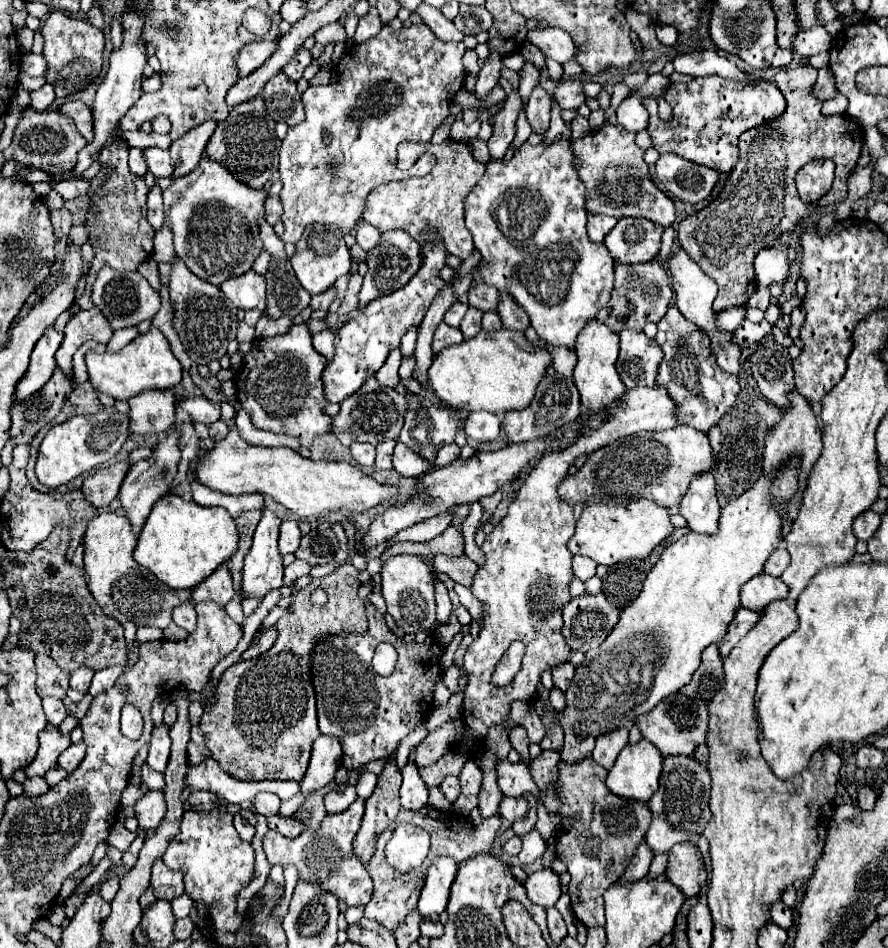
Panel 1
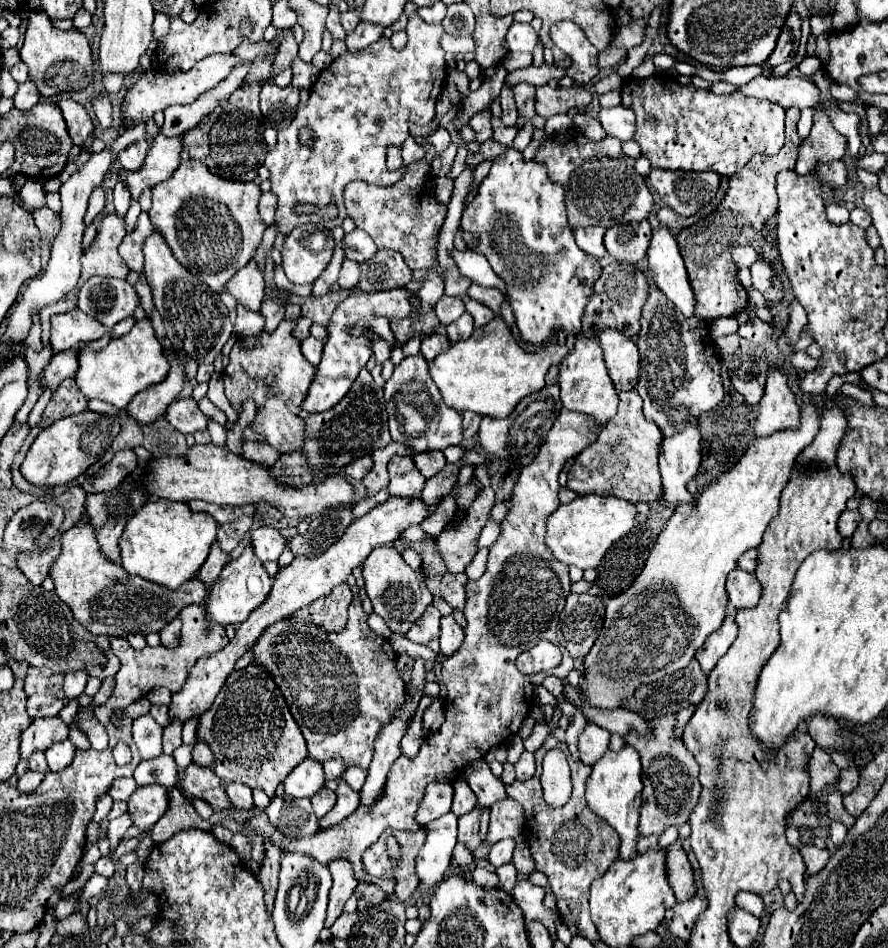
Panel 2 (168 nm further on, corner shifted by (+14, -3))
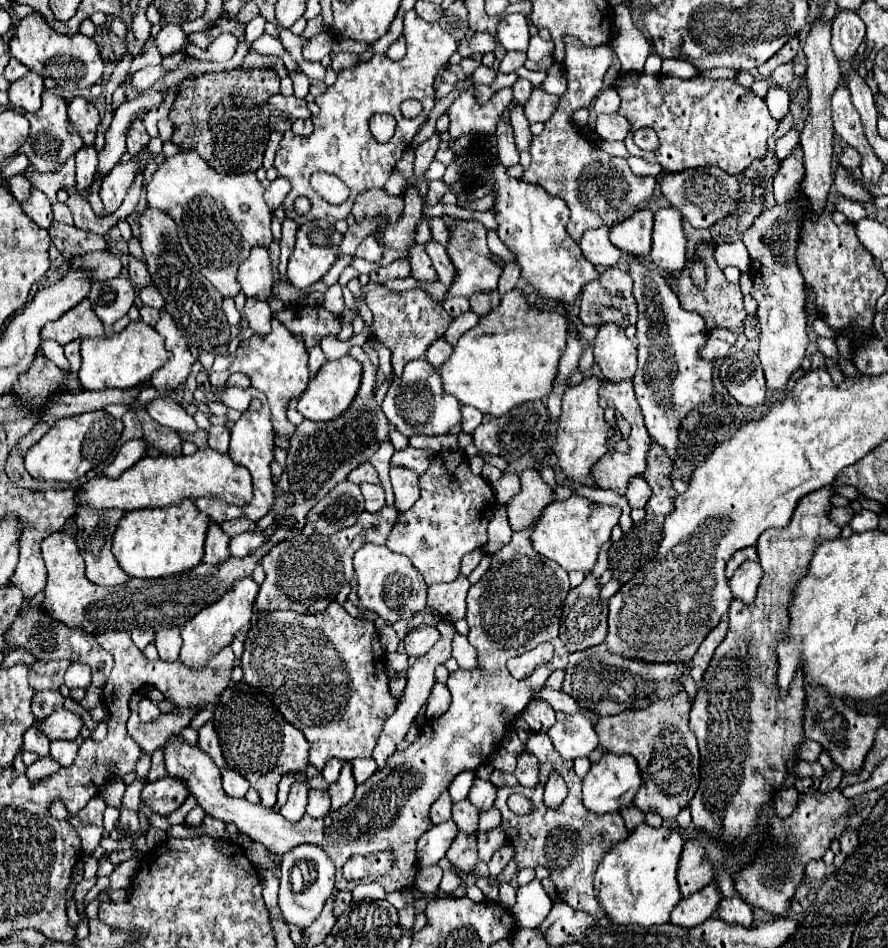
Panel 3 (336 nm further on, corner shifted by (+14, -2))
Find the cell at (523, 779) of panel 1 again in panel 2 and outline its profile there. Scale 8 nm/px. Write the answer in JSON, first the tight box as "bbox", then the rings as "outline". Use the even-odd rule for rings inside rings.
{"bbox":[464,759,506,807],"outline":[[[476,759],[474,763],[470,763],[464,775],[482,807],[490,807],[496,801],[502,801],[506,797],[506,785],[502,783],[500,777],[492,773],[486,759]]]}

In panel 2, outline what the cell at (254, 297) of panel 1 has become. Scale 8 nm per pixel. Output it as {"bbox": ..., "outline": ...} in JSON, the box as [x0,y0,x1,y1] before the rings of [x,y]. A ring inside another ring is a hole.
{"bbox":[226,261,264,311],"outline":[[[250,261],[246,267],[242,267],[230,279],[230,283],[226,283],[226,291],[246,309],[258,311],[264,297],[264,277],[258,271],[256,263]]]}

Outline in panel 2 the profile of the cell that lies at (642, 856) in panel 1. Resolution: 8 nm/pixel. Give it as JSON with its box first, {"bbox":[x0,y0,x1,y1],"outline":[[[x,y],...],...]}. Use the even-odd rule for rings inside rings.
{"bbox":[586,745,642,861],"outline":[[[626,745],[620,751],[608,751],[594,767],[592,775],[586,781],[586,801],[588,807],[608,821],[622,839],[620,857],[624,861],[636,857],[636,841],[638,841],[638,817],[640,817],[640,801],[642,801],[642,765],[640,755],[634,747]]]}

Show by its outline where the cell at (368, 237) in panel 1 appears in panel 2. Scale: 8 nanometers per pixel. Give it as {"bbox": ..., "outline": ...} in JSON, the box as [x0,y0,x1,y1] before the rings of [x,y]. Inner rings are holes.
{"bbox":[344,229,378,263],"outline":[[[354,229],[352,233],[346,233],[344,243],[346,243],[346,257],[354,259],[358,263],[368,261],[378,251],[376,243],[362,229]]]}

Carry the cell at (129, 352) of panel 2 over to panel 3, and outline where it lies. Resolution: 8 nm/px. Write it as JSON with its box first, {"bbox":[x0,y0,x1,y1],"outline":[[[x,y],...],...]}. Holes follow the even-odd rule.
{"bbox":[78,320,168,390],"outline":[[[142,320],[130,322],[122,332],[108,338],[84,338],[82,340],[82,368],[78,372],[80,384],[84,390],[106,390],[120,388],[128,390],[146,382],[158,368],[164,366],[168,350],[164,338]]]}

